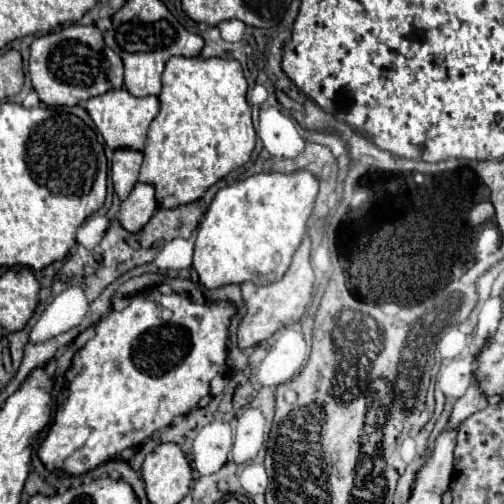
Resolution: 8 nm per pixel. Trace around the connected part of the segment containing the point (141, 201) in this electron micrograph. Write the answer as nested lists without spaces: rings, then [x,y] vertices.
[[[137,183],[135,189],[129,193],[129,197],[121,203],[119,223],[123,225],[125,231],[139,233],[155,211],[157,211],[157,201],[153,187]]]

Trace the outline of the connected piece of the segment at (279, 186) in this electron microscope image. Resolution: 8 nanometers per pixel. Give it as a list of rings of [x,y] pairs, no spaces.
[[[297,171],[293,175],[259,173],[239,181],[237,185],[219,189],[195,237],[193,269],[197,271],[199,283],[207,289],[217,289],[223,285],[247,281],[251,281],[253,285],[267,285],[279,281],[289,269],[291,257],[305,237],[307,219],[313,211],[313,203],[317,197],[317,185],[317,179],[309,171]]]

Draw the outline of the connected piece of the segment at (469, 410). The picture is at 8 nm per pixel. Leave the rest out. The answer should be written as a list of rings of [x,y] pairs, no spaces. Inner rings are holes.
[[[471,385],[467,389],[467,393],[455,403],[455,407],[449,415],[449,421],[447,421],[447,429],[457,429],[467,417],[481,411],[483,407],[487,407],[487,397],[483,393],[479,393],[479,389],[475,385]]]

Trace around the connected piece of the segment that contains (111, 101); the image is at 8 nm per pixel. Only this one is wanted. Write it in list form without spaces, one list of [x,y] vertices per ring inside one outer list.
[[[113,89],[113,91],[107,91],[105,95],[85,101],[83,107],[87,109],[91,119],[95,121],[97,131],[103,135],[105,143],[113,151],[117,149],[141,151],[145,143],[147,127],[159,113],[159,99],[157,97],[133,97],[127,89]]]

